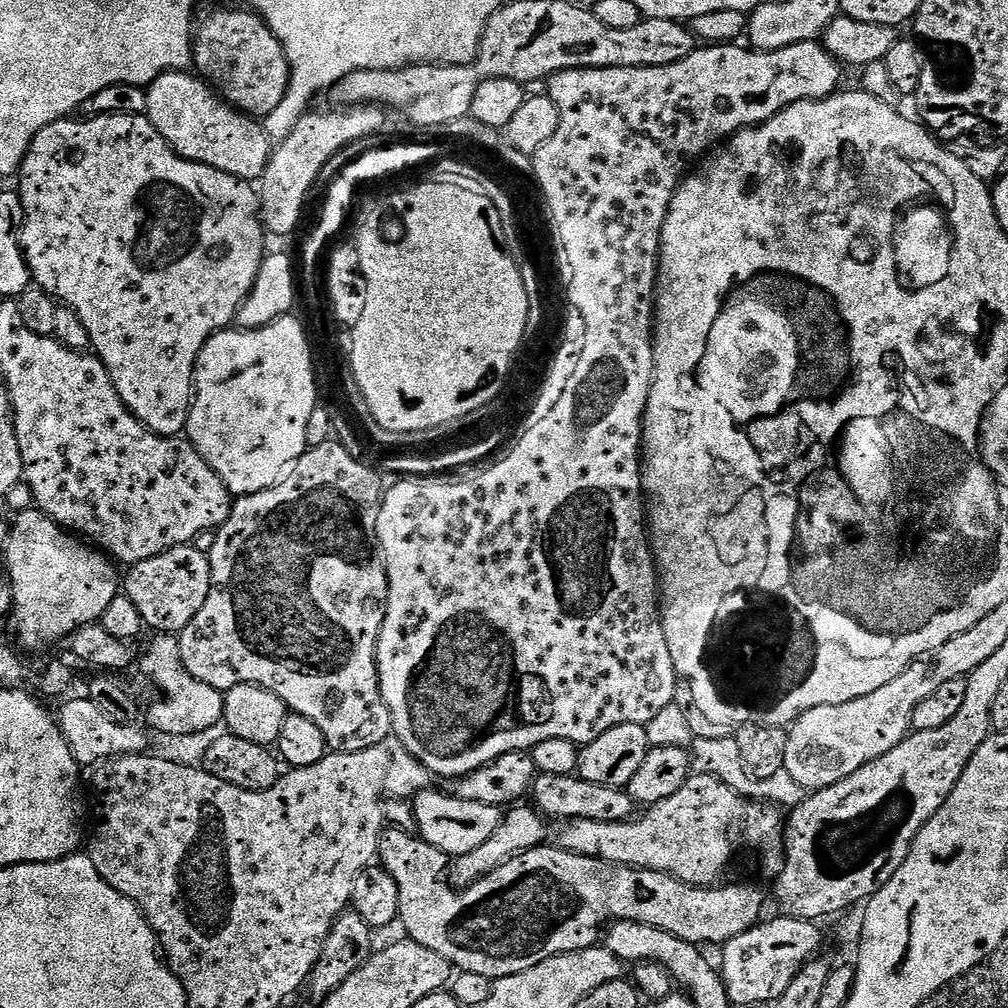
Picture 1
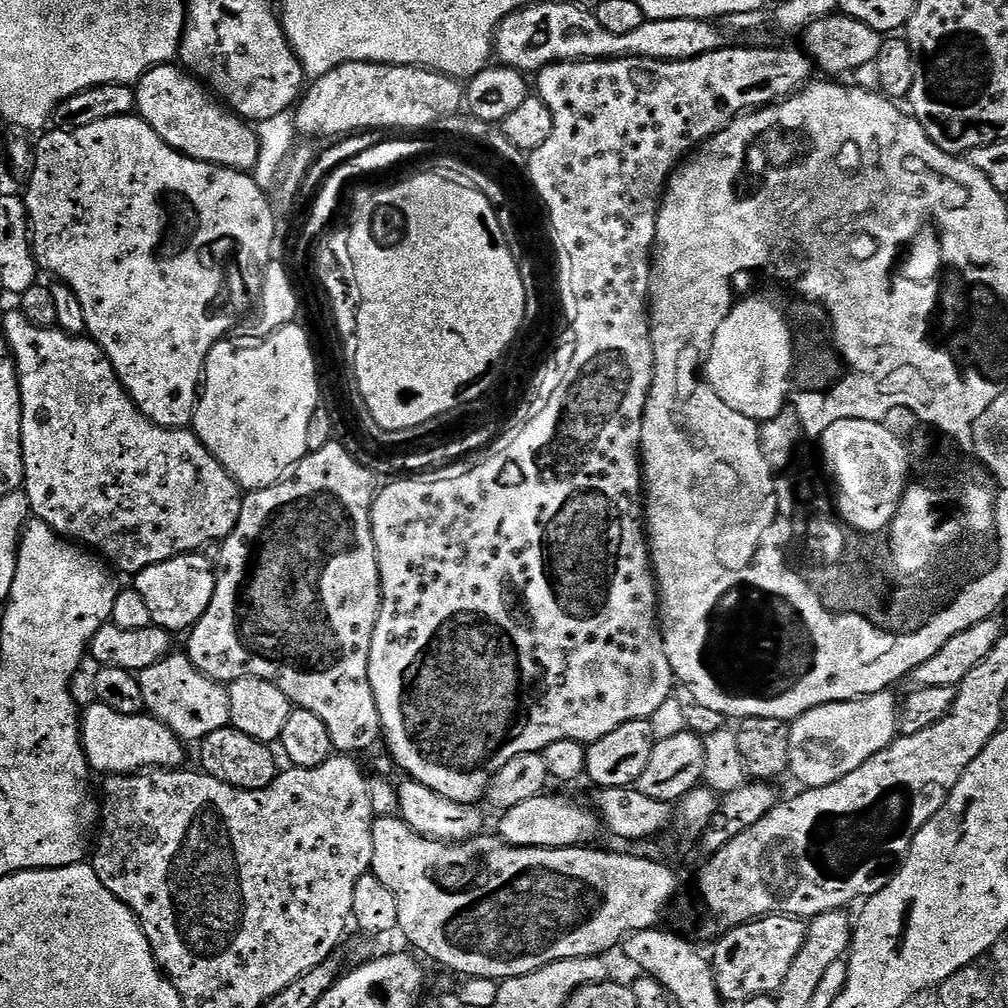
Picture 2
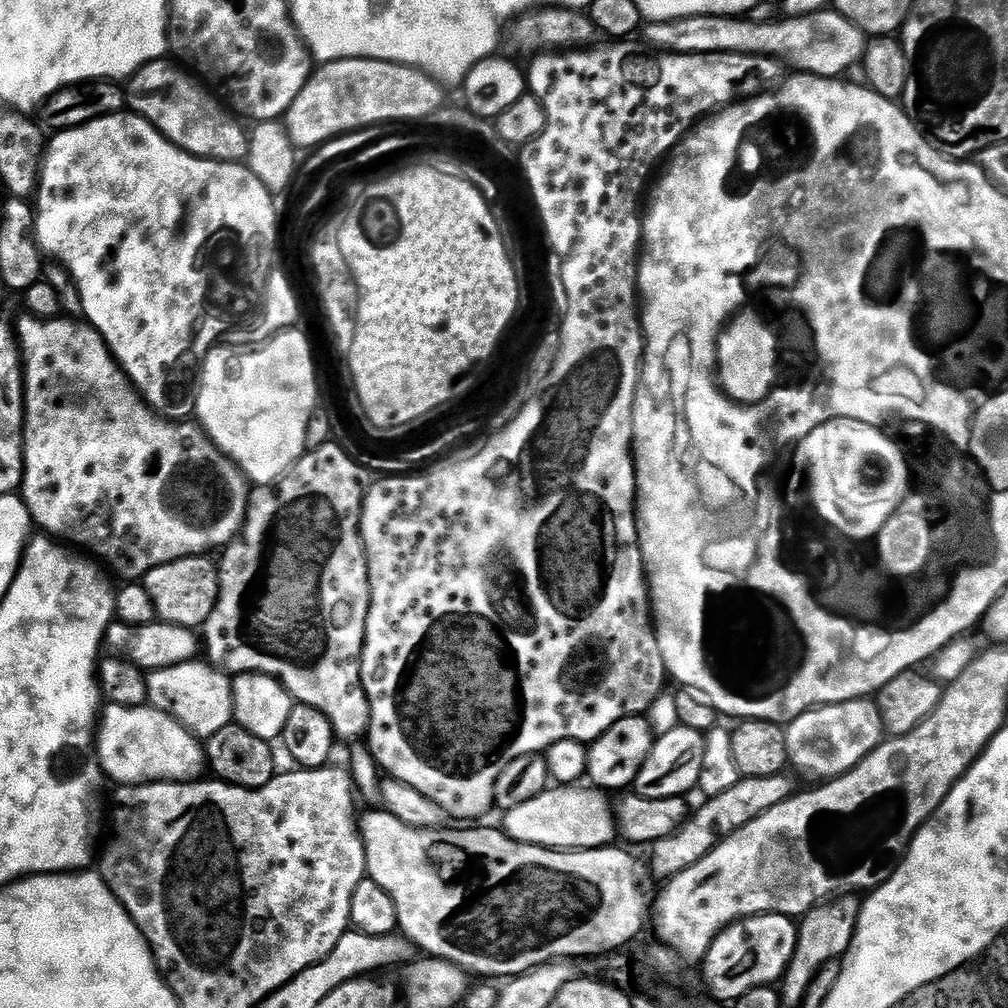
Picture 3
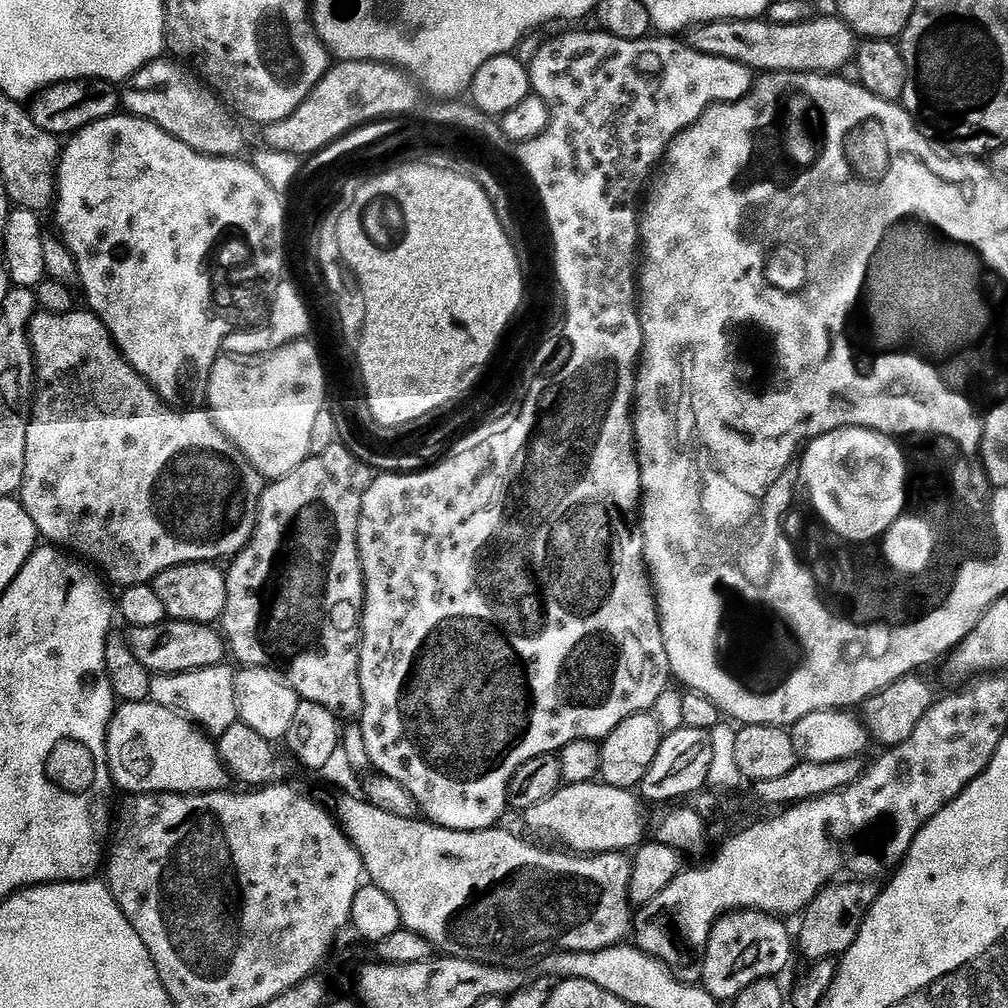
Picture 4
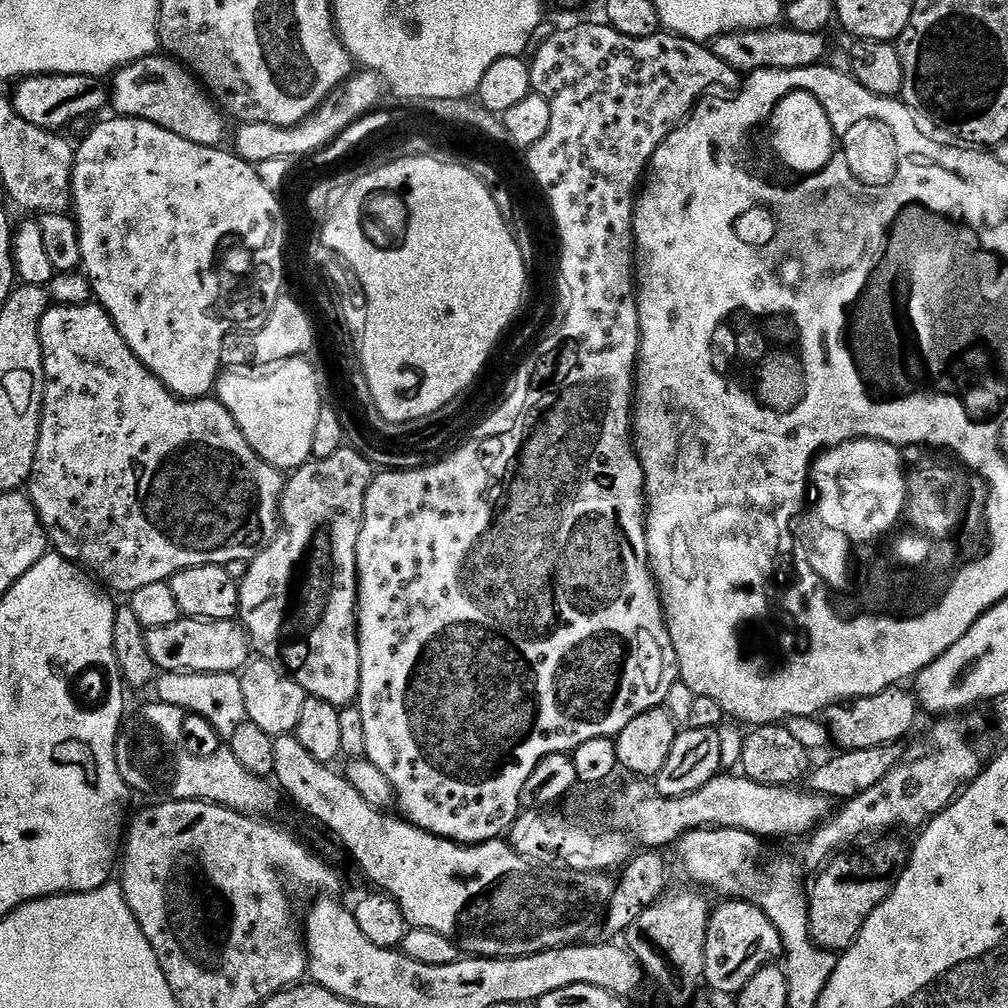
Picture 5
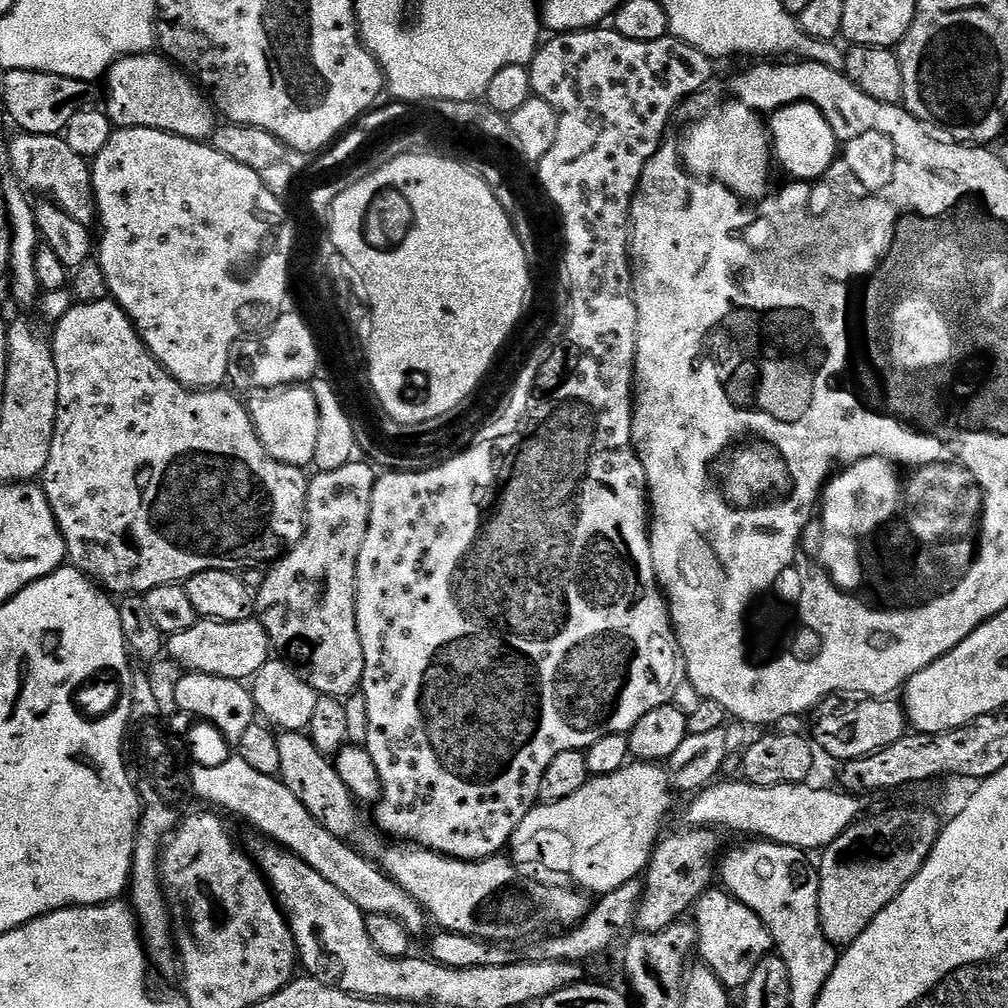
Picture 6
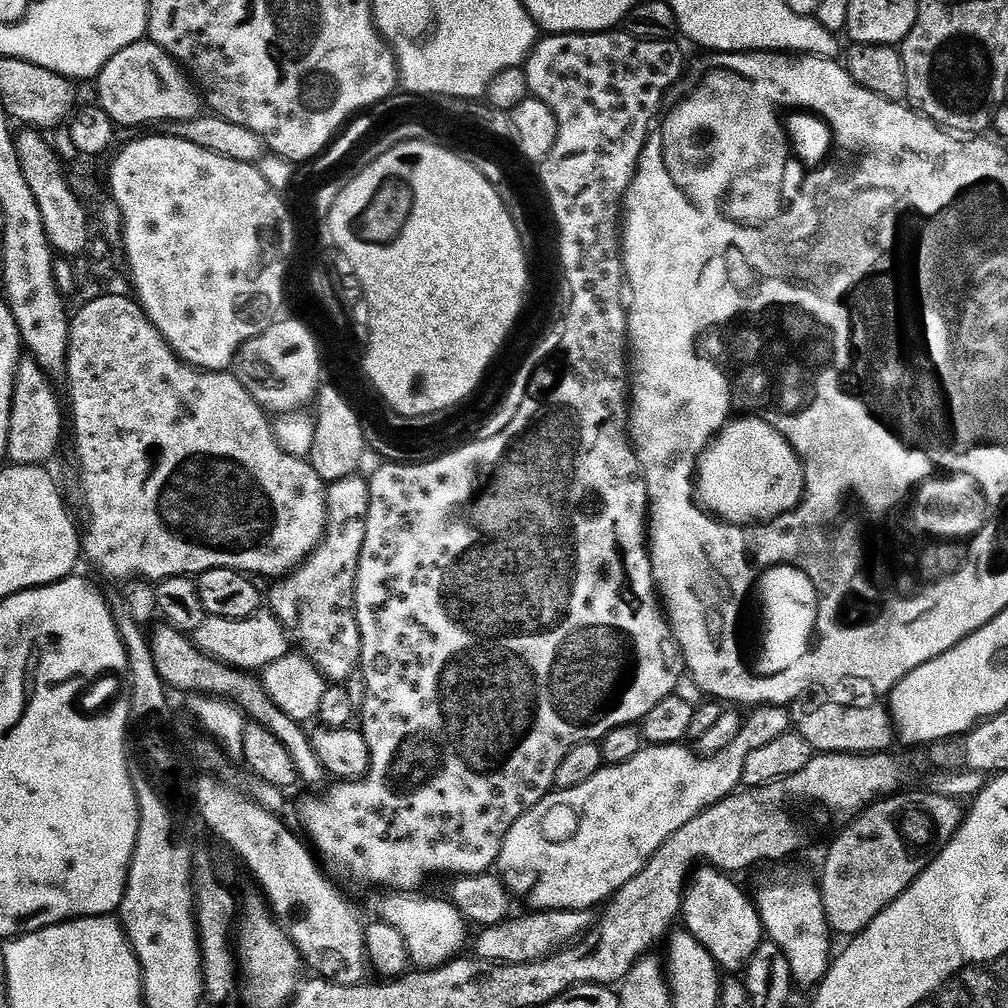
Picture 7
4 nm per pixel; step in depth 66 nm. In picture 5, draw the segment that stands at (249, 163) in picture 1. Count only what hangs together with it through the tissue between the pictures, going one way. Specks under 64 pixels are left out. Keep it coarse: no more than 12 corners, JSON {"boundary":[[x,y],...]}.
{"boundary":[[153,54],[110,80],[117,117],[215,148],[225,117],[200,81]]}

